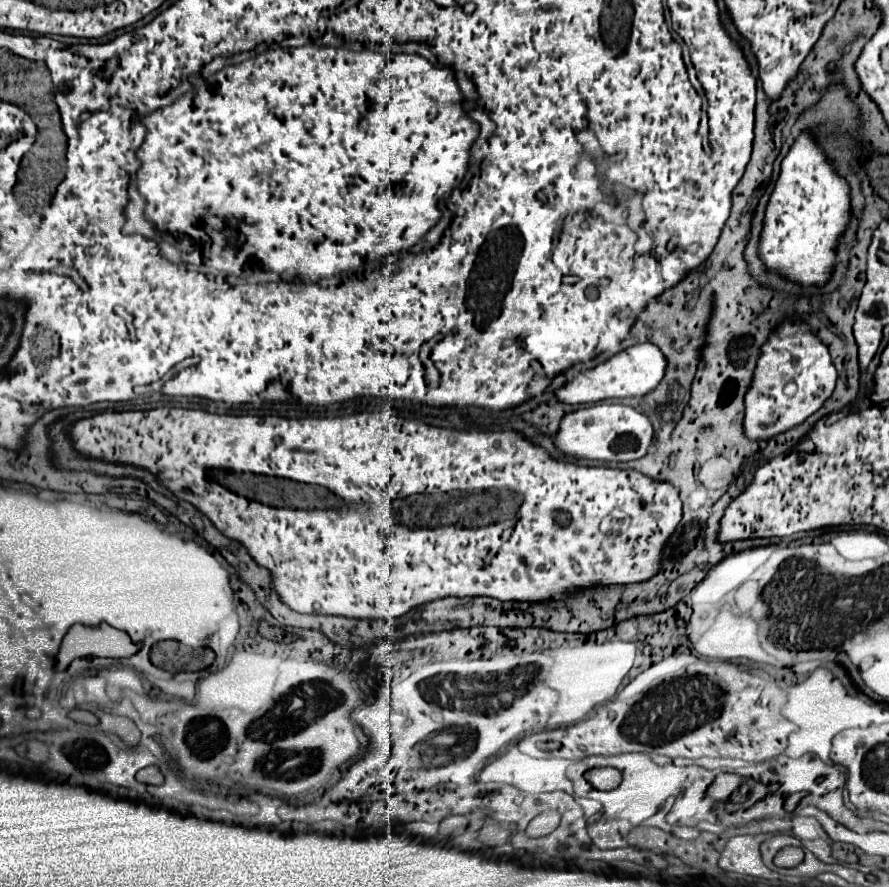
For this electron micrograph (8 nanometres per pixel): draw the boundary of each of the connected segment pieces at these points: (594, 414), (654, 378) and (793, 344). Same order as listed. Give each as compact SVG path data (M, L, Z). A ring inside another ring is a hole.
M600 404L578 408L564 414L554 436L558 452L570 458L600 460L600 462L630 462L642 458L652 444L652 424L638 410L624 404Z
M638 344L614 354L604 364L596 366L594 370L578 374L570 384L562 386L556 394L558 400L568 404L586 404L586 402L600 402L608 398L636 398L646 396L652 392L660 380L664 378L666 359L658 346L654 344Z
M786 322L762 348L752 386L746 392L744 434L750 440L770 440L776 434L788 432L822 408L822 404L830 398L834 384L836 368L830 360L828 348L810 332L808 326L794 326ZM786 382L796 382L798 390L794 396L784 396L782 388Z

